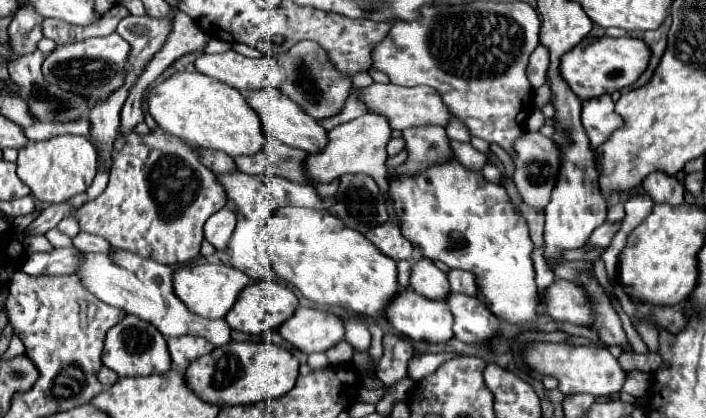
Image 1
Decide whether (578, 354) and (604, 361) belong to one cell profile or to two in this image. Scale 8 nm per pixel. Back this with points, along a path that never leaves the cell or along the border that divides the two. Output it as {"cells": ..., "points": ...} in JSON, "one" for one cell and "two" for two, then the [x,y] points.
{"cells":"one","points":[[591,360]]}

